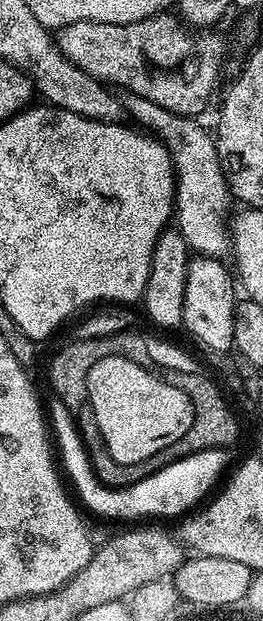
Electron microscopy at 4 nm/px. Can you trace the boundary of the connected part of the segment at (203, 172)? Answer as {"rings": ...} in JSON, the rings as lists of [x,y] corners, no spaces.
{"rings":[[[127,92],[119,95],[120,103],[124,105],[127,115],[135,123],[143,124],[155,137],[159,138],[164,146],[172,153],[172,164],[176,168],[176,197],[174,199],[174,222],[178,227],[180,235],[186,240],[189,251],[206,258],[223,259],[224,253],[227,255],[230,250],[230,213],[228,209],[234,206],[232,192],[228,188],[228,181],[224,175],[222,164],[218,160],[218,148],[216,147],[215,137],[208,134],[199,126],[195,117],[187,114],[175,114],[162,104],[154,100],[146,100],[137,94]]]}

